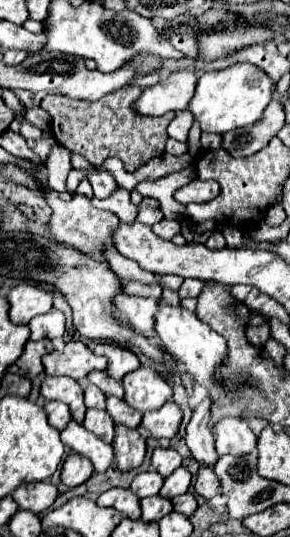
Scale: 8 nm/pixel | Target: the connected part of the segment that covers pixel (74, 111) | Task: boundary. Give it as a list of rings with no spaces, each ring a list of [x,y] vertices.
[[[128,85],[100,101],[78,101],[66,95],[48,95],[44,99],[44,109],[52,117],[52,133],[62,147],[86,157],[92,165],[102,165],[108,157],[118,157],[126,171],[134,171],[164,153],[168,139],[166,127],[174,119],[174,113],[164,113],[162,117],[136,113],[132,105],[142,91],[144,89],[138,85]]]

